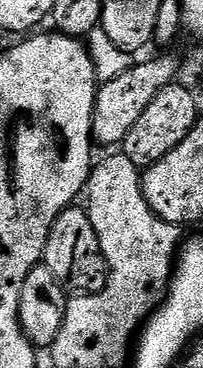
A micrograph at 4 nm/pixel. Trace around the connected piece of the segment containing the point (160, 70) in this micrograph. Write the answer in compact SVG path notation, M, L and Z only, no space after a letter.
M157 56L146 64L134 63L119 78L104 81L97 89L97 101L93 107L93 134L92 137L98 145L117 144L124 145L127 134L131 134L131 126L139 122L143 110L151 106L151 98L163 90L163 86L174 83L177 76L177 60L173 56Z

